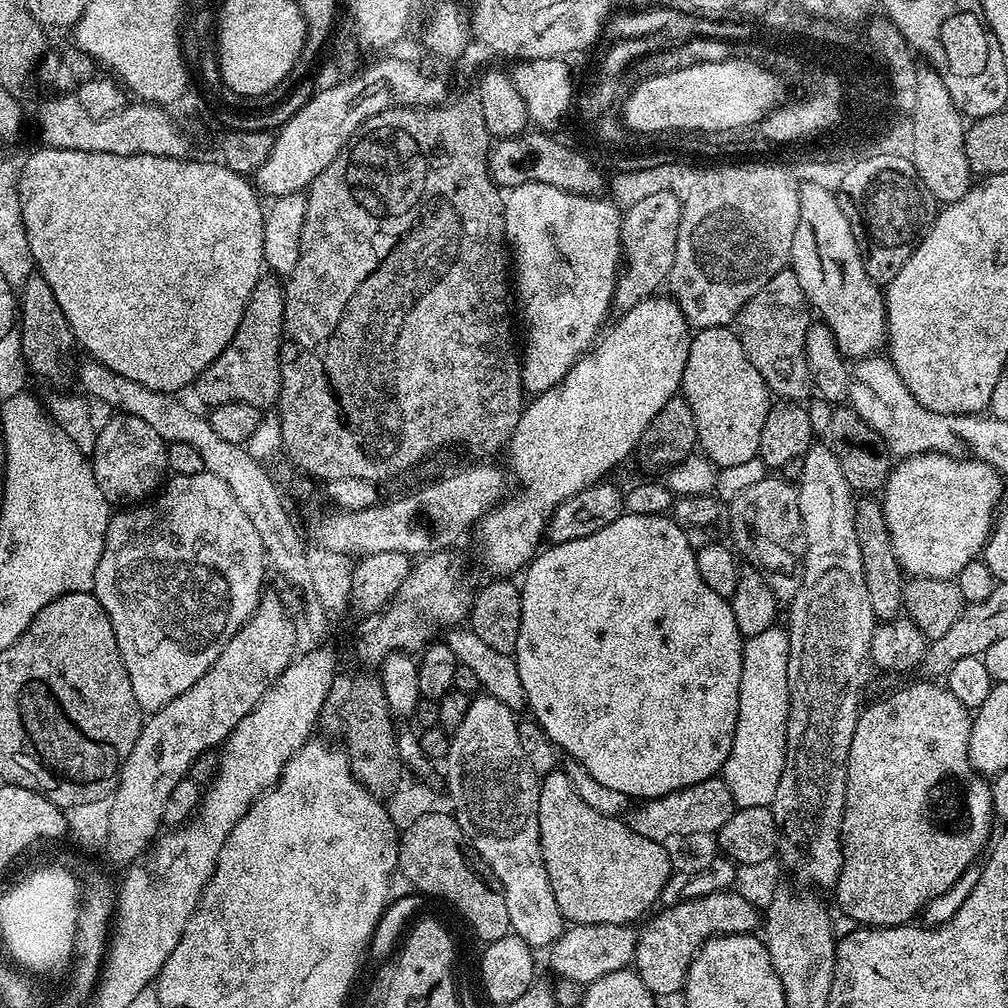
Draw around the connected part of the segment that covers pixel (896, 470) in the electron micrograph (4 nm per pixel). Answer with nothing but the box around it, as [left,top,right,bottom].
[882,452,1005,577]

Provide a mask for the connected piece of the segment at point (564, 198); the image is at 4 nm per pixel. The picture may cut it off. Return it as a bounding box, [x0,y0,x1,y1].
[504,182,622,394]

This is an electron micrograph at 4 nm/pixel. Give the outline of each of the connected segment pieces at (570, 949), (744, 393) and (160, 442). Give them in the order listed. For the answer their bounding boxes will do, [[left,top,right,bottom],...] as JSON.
[[548,924,637,986],[680,327,770,469],[90,414,167,504]]

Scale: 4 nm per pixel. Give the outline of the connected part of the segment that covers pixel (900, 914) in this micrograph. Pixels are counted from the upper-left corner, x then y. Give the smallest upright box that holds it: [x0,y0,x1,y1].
[834,682,994,928]

